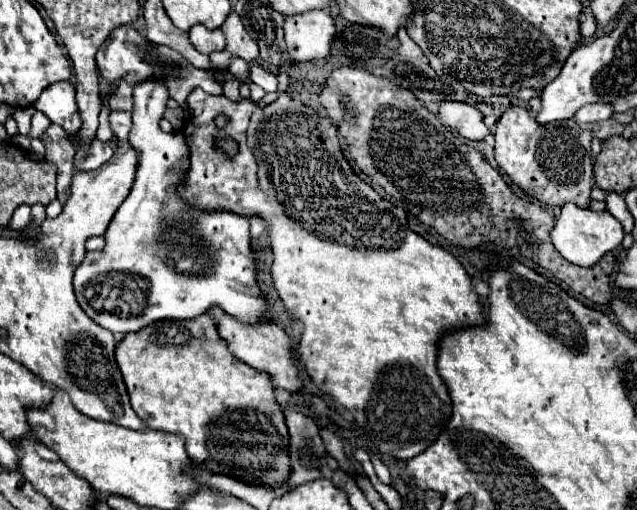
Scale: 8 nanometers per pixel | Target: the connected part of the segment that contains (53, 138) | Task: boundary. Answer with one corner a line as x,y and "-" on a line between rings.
51,125
43,135
41,141
47,147
47,161
57,167
57,199
63,193
69,197
71,193
71,179
75,175
73,159
75,159
75,147
71,145
65,129
61,125

